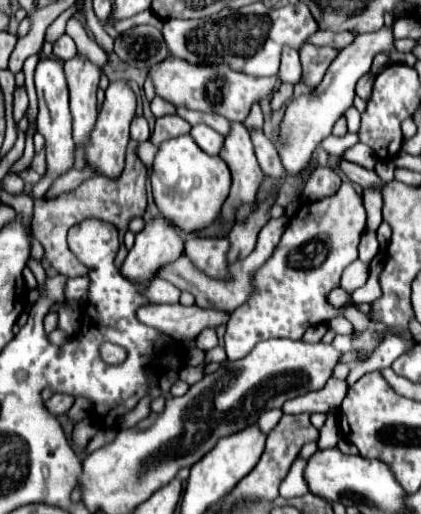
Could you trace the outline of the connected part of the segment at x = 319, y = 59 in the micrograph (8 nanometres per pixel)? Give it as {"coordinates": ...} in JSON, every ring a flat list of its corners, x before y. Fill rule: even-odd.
{"coordinates":[[303,45,301,47,301,81,307,87,317,87,325,75,325,69,329,67,329,63,333,61,333,57,339,51,329,49,329,47,313,47,313,45]]}

